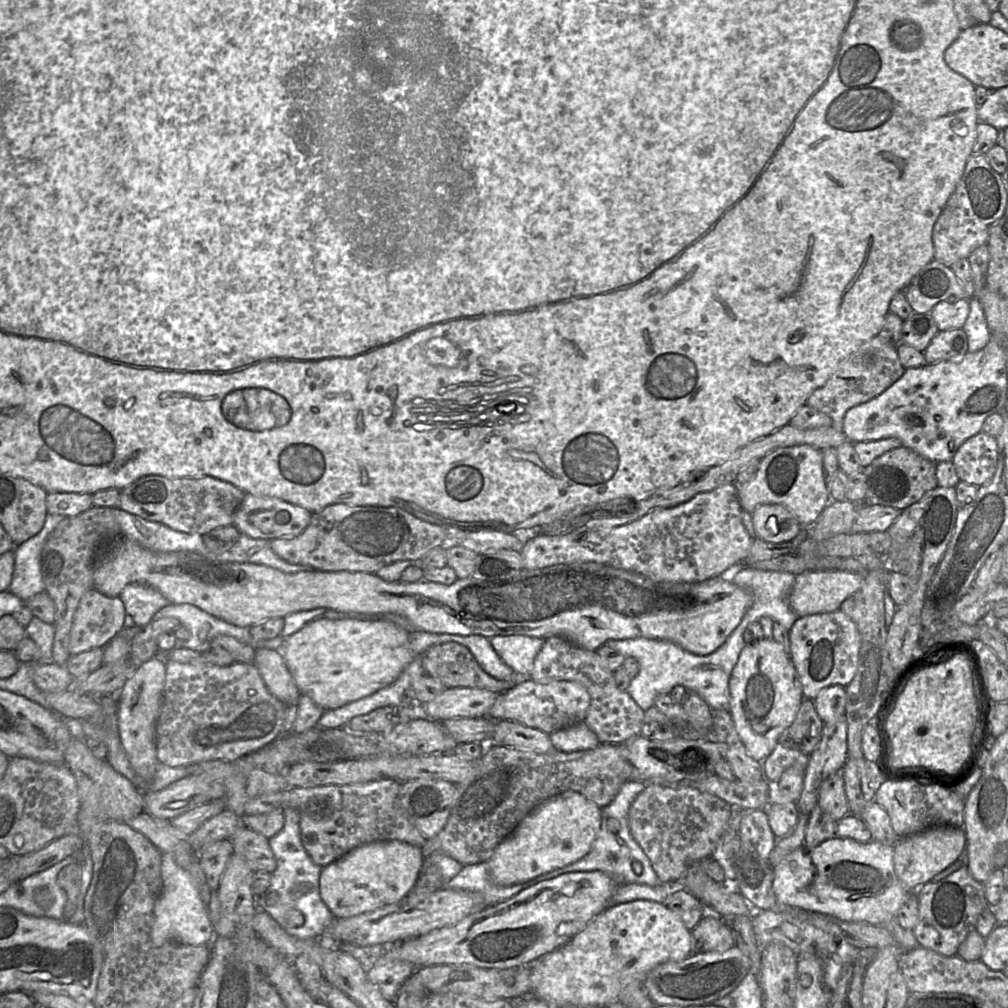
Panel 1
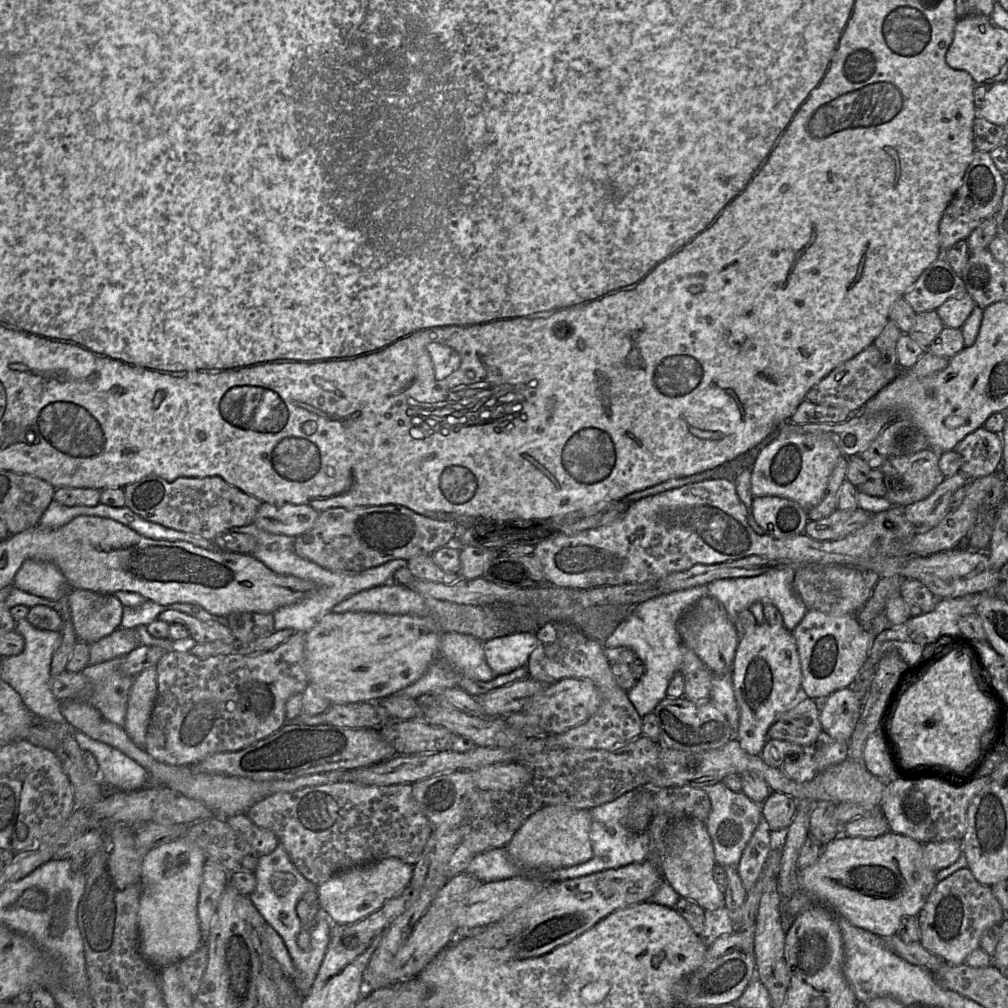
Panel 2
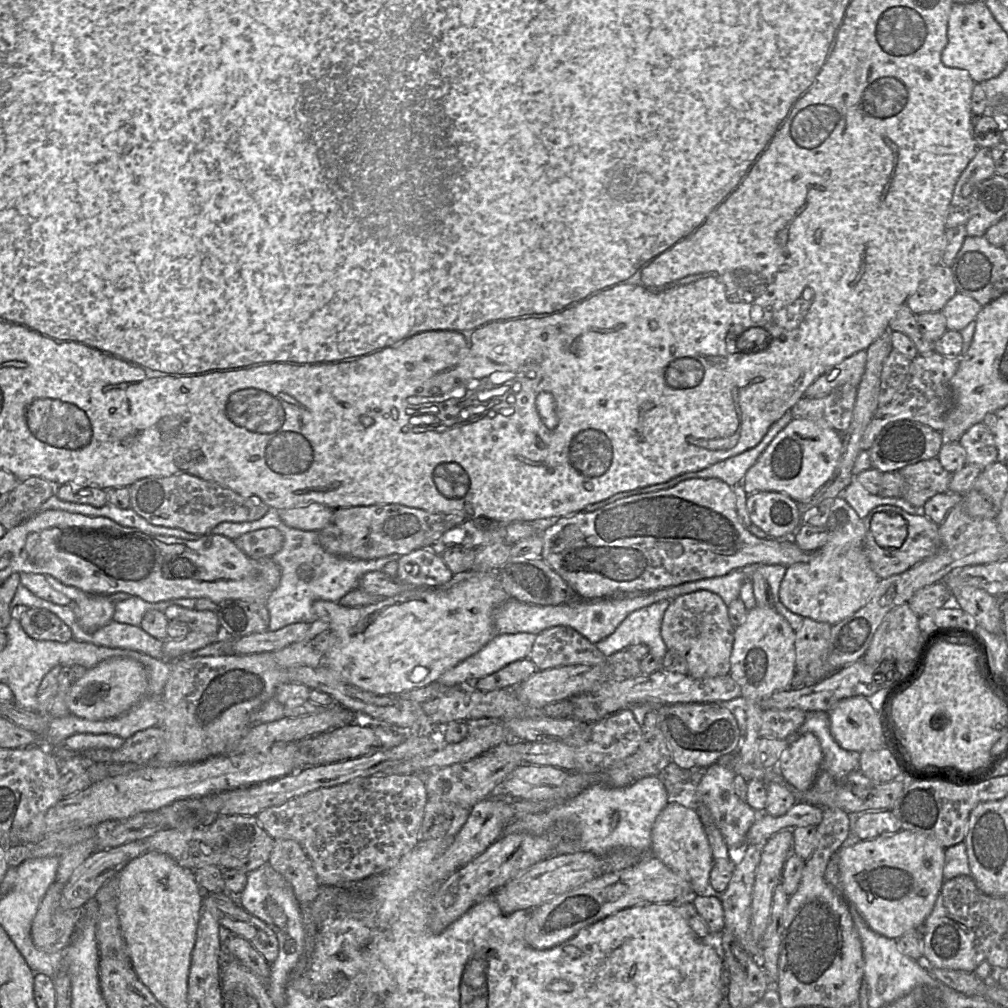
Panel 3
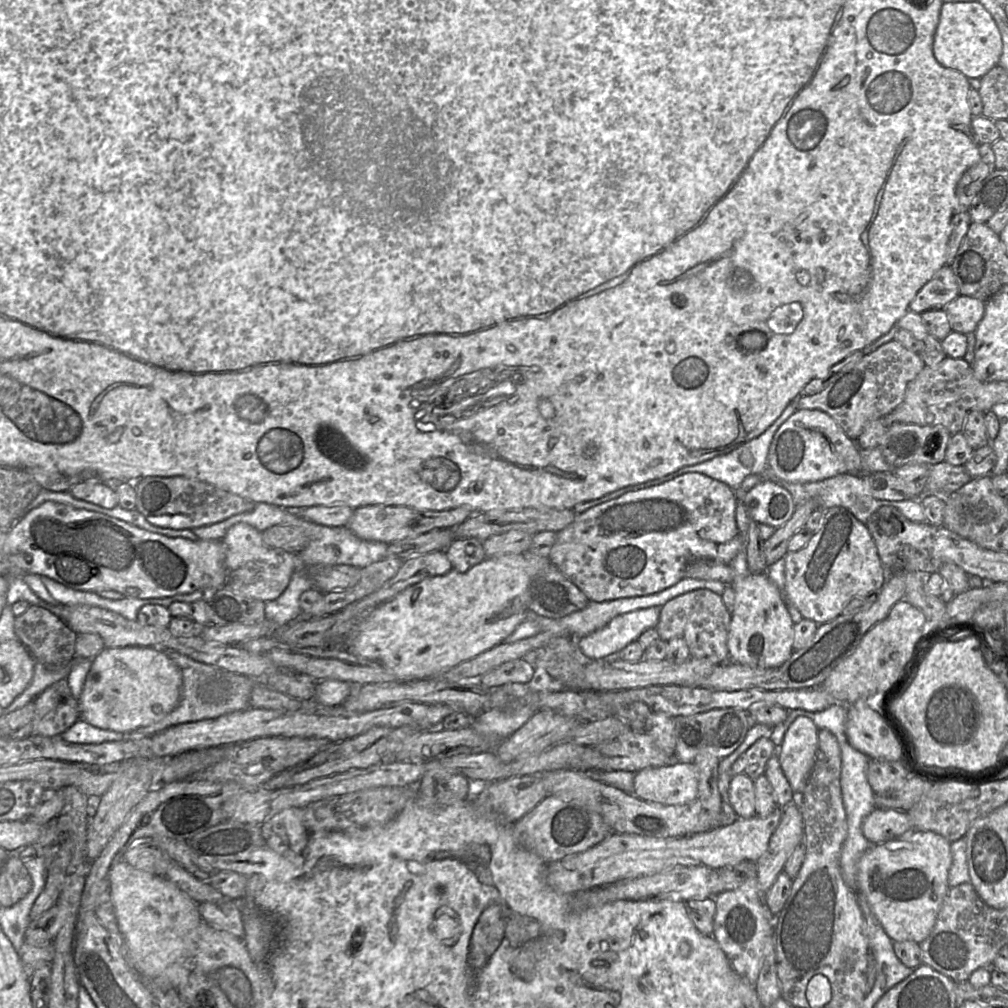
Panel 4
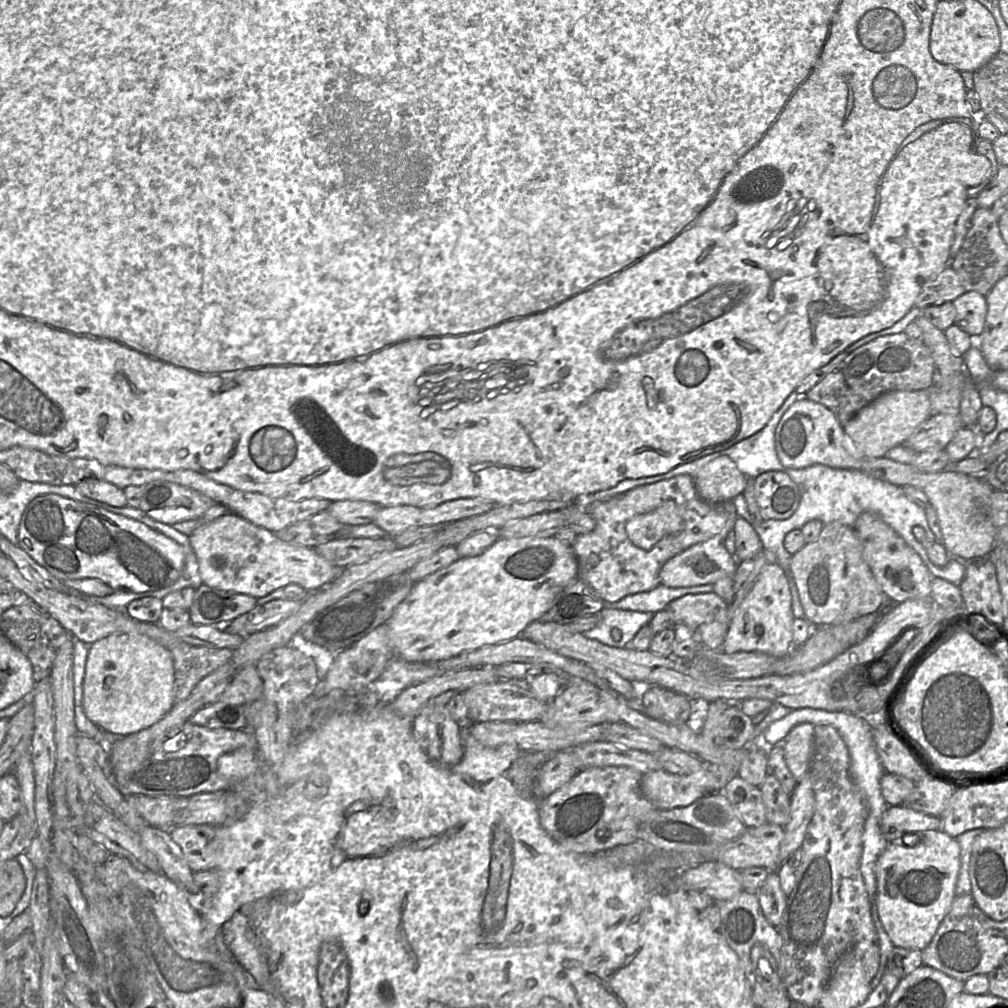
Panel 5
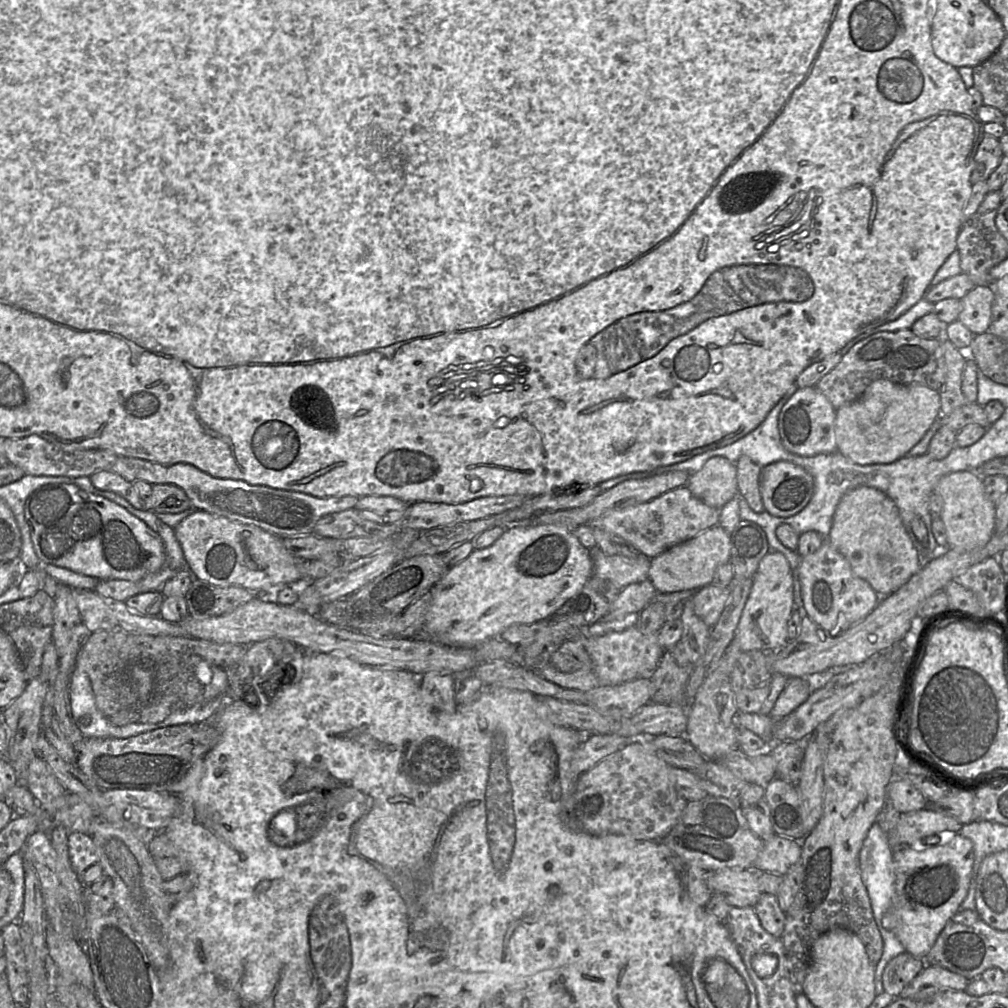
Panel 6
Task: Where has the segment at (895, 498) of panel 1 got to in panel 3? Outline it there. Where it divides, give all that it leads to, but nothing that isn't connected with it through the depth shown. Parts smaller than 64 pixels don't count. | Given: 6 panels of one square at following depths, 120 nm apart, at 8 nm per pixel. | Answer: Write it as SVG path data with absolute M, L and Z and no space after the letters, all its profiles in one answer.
M937 457L905 466L899 472L904 479L904 493L902 497L916 507L923 507L934 495L949 491L952 473L942 466Z

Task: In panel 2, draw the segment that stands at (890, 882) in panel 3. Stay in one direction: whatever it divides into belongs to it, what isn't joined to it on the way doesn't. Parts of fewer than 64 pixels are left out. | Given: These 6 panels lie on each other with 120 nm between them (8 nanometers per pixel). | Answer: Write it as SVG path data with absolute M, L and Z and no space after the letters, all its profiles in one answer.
M892 831L877 838L841 834L824 845L821 855L813 865L797 870L797 882L800 891L827 906L837 917L843 917L852 925L880 937L897 934L901 920L905 916L917 916L938 883L936 872L925 860L924 844Z

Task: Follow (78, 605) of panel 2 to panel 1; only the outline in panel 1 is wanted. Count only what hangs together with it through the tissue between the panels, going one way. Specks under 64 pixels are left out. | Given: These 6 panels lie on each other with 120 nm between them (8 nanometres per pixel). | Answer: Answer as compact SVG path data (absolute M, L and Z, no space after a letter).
M96 589L87 591L74 614L68 644L70 655L104 648L124 628L125 616L120 597L108 597Z

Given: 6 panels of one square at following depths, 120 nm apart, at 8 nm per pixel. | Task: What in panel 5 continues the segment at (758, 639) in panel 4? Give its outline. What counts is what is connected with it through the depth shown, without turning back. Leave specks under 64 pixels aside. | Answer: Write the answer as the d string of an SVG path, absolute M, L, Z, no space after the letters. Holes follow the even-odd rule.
M710 539L697 543L670 558L659 572L660 584L674 588L714 584L720 578L734 578L737 565L738 561L728 552L723 541ZM776 561L769 562L731 619L722 651L728 654L763 652L782 658L794 647L793 621L792 595L786 573Z

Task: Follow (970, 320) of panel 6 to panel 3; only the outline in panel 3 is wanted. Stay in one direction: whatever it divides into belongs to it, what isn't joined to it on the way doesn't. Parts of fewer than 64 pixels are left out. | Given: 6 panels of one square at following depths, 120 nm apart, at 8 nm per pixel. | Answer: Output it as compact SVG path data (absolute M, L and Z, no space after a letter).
M957 292L942 309L948 330L962 331L976 319L982 307L974 298Z

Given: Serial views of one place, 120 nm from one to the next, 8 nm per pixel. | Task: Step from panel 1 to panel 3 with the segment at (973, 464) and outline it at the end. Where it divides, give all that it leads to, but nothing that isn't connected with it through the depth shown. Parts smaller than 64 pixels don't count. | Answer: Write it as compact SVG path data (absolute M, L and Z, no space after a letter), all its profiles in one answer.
M983 422L970 427L959 442L966 451L966 463L975 464L984 469L997 461L998 451L994 434Z

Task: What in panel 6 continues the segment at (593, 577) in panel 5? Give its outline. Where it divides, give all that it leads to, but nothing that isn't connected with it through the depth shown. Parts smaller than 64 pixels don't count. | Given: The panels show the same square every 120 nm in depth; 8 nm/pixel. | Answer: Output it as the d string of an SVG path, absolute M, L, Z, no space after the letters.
M597 545L590 548L593 575L611 581L619 589L649 579L651 559L640 554L637 559L607 555Z

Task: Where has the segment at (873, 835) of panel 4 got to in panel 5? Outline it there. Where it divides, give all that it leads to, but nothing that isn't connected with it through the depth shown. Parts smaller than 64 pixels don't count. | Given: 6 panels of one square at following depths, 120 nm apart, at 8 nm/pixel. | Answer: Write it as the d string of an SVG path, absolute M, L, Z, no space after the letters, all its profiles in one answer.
M904 805L888 806L881 817L881 831L889 843L899 842L907 833L926 830L942 830L941 818Z

